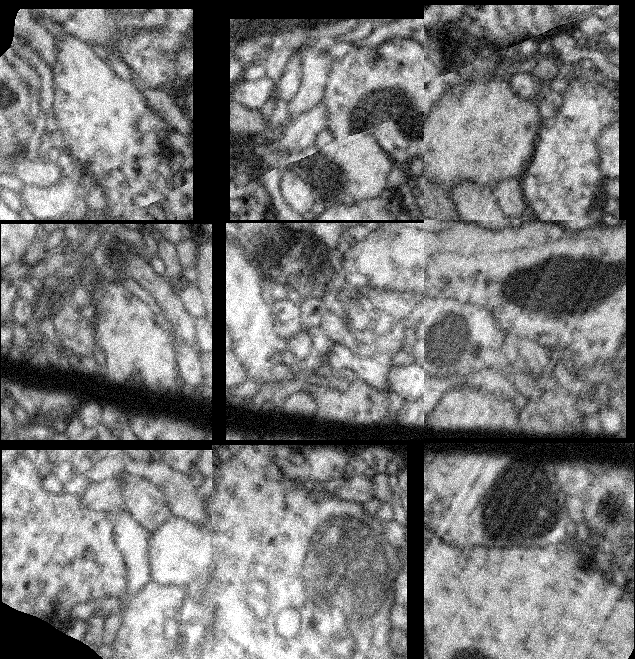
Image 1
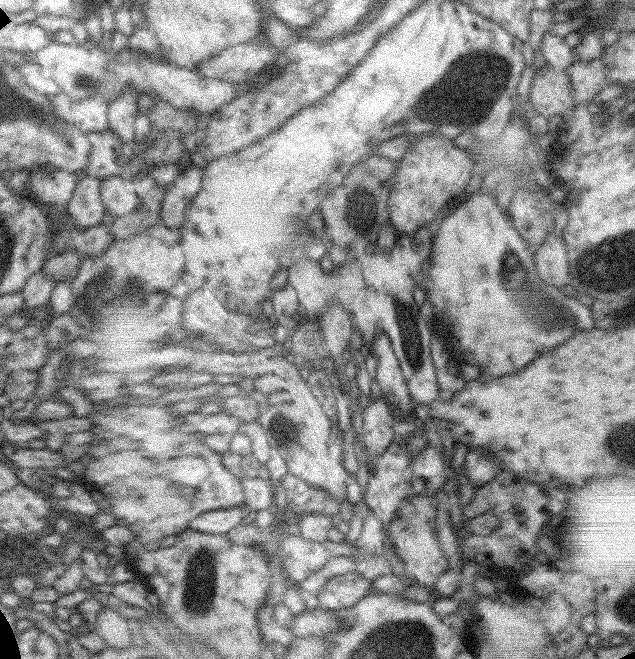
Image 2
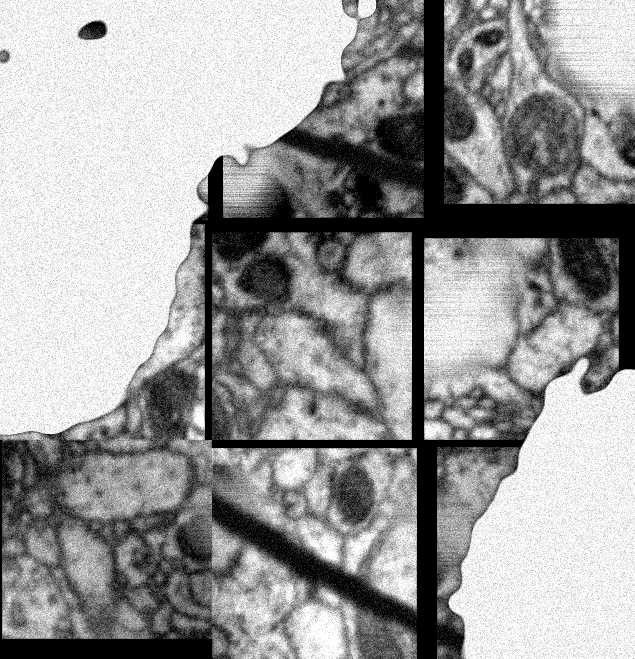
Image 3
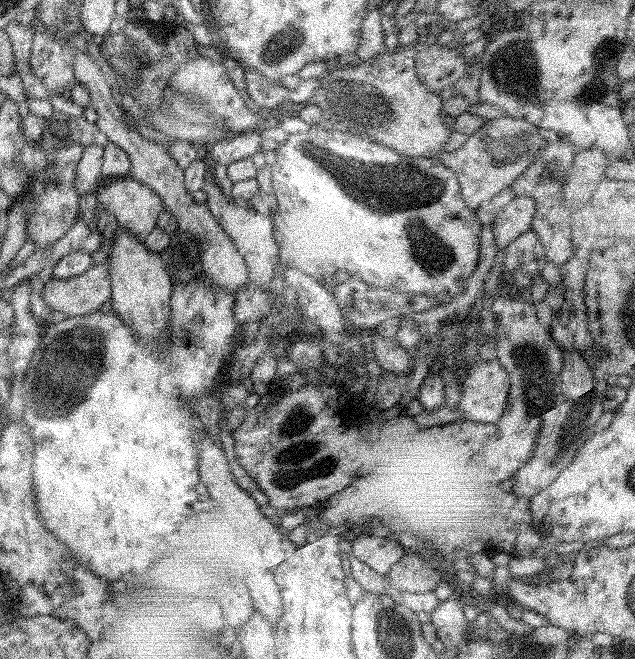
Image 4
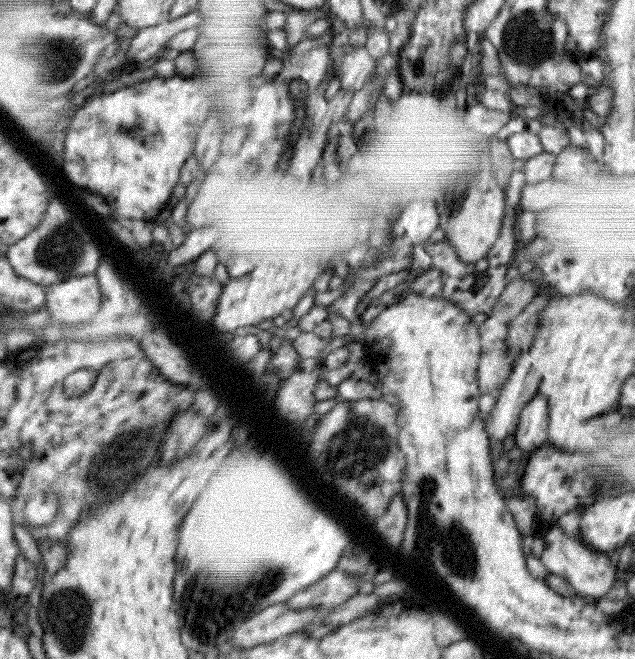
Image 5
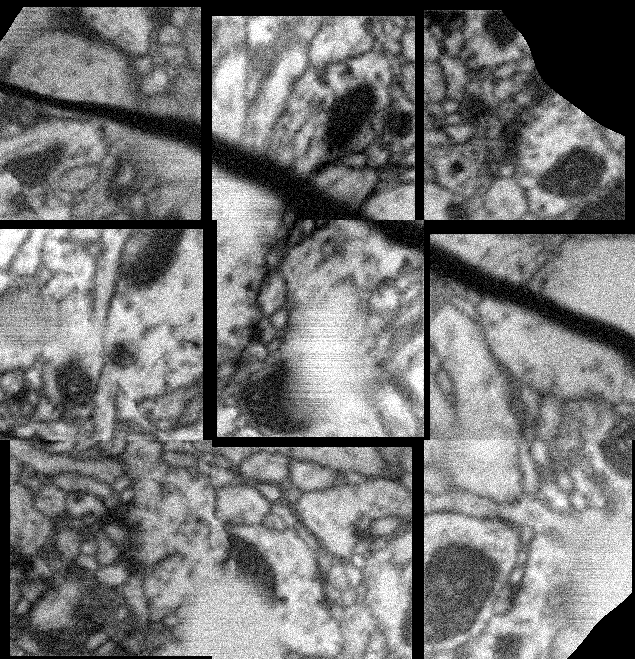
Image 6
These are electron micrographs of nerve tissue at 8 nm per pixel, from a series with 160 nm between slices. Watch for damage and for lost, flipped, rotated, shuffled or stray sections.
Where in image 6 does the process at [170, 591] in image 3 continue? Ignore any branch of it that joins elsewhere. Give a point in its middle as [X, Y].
[455, 70]

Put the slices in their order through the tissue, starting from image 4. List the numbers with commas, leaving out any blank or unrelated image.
4, 3, 6, 2, 5, 1

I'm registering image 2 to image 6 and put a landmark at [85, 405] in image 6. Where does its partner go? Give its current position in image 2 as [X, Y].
[92, 351]

